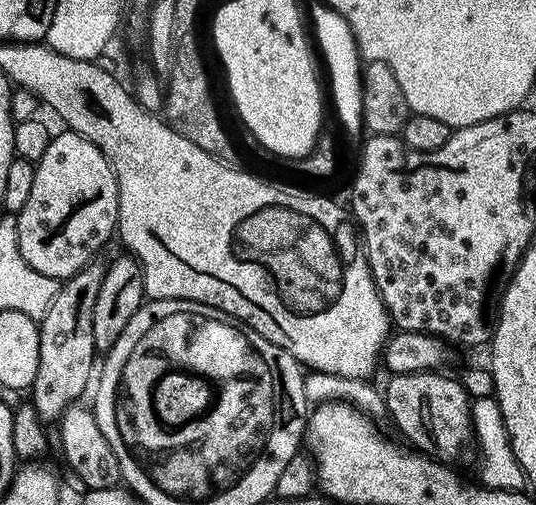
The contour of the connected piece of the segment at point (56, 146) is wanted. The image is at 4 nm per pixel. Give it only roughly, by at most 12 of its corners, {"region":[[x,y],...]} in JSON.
{"region":[[55,133],[16,214],[19,252],[67,280],[118,229],[110,162]]}

